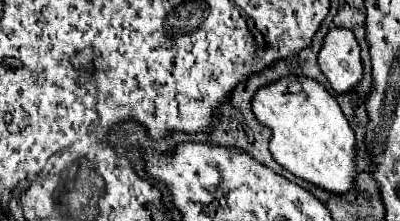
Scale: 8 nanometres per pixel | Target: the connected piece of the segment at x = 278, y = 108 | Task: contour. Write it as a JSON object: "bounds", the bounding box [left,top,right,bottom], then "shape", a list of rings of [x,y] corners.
{"bounds":[253,78,355,194],"shape":[[[281,78],[271,86],[259,88],[253,96],[253,112],[257,120],[271,128],[271,154],[291,174],[303,178],[331,194],[355,190],[355,132],[351,130],[337,100],[315,80],[299,78],[301,92],[289,92],[289,78]]]}

